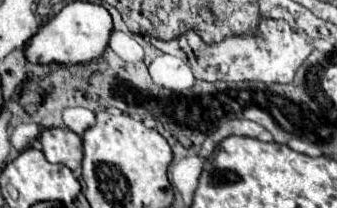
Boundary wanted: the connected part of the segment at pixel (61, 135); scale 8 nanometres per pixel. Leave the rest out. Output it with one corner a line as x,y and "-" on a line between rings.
48,127
40,135
42,153
50,163
62,163
72,171
82,163
82,137
70,129

